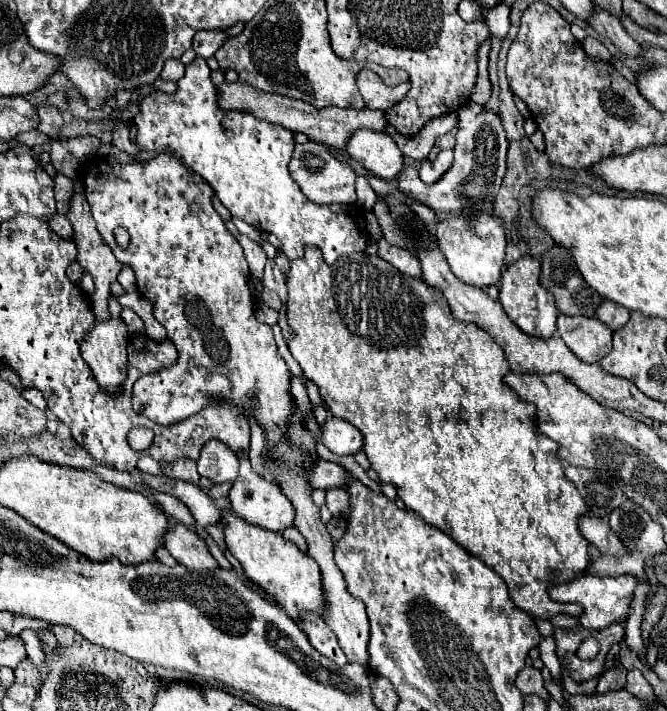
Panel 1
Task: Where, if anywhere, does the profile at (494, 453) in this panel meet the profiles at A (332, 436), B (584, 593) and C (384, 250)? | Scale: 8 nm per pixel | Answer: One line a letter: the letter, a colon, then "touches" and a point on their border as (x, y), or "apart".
A: touches (351, 425)
B: touches (566, 602)
C: touches (395, 267)

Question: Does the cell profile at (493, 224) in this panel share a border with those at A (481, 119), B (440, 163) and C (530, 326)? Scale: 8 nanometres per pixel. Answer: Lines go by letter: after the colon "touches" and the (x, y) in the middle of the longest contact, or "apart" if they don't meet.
A: touches (472, 211)
B: apart
C: touches (500, 275)

